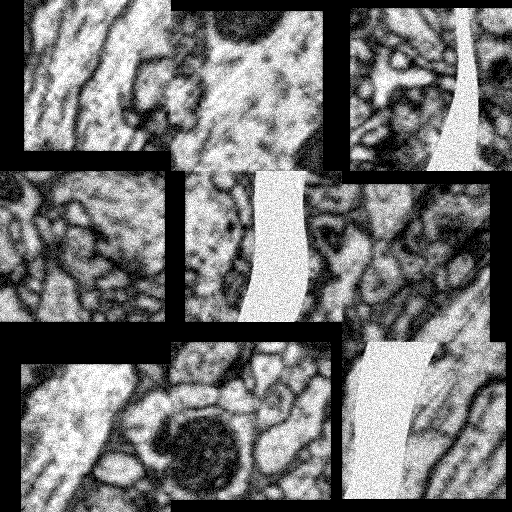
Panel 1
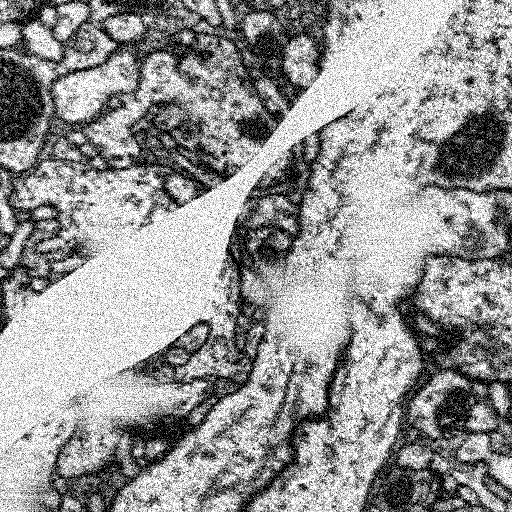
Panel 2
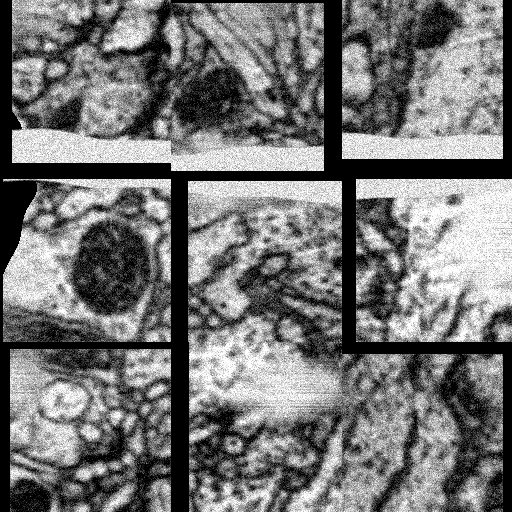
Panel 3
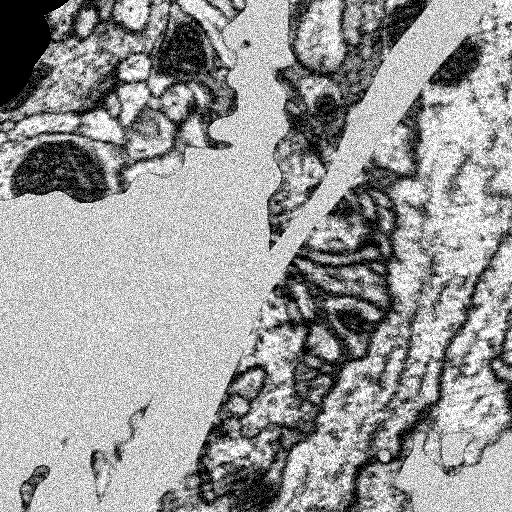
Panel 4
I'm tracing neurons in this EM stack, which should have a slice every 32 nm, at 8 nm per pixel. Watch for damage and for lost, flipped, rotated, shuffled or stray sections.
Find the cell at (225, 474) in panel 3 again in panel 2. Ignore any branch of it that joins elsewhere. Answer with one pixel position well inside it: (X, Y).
(165, 374)

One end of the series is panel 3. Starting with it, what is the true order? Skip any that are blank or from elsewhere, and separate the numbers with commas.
3, 2, 4, 1

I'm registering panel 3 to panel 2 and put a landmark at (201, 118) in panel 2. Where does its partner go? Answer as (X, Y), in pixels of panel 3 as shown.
(305, 260)

